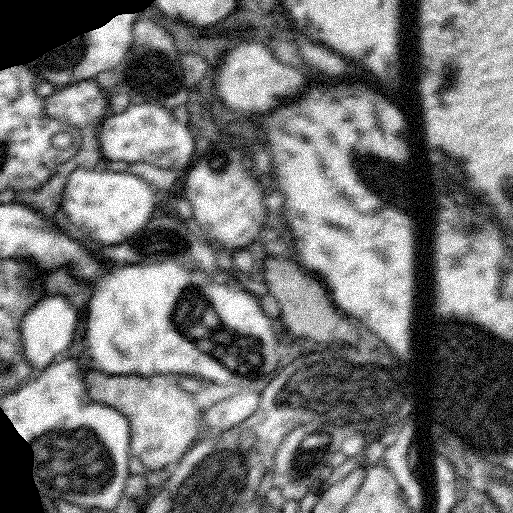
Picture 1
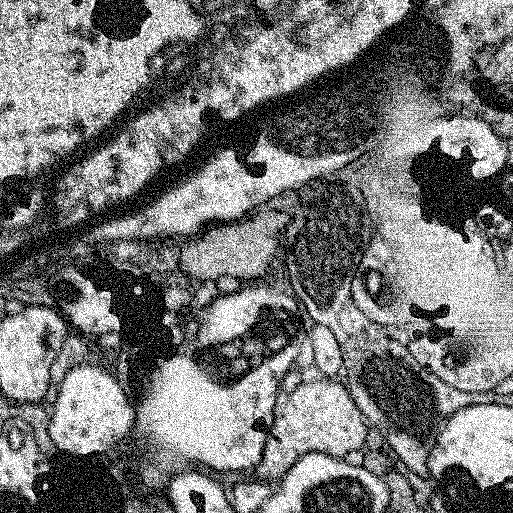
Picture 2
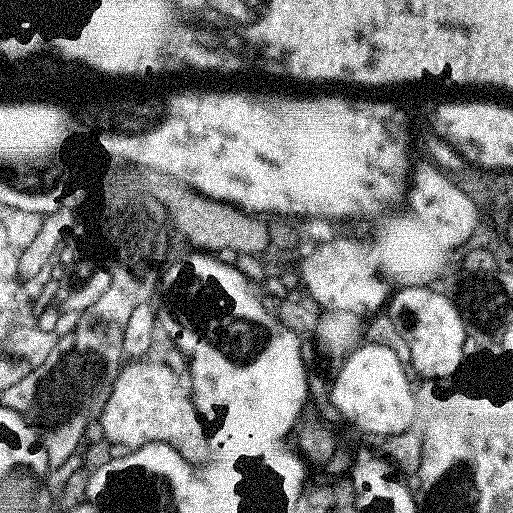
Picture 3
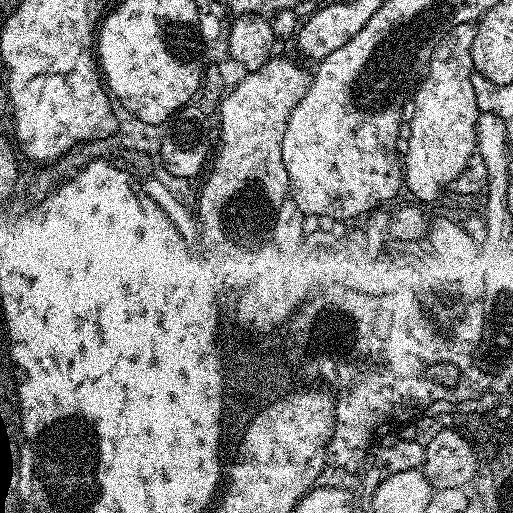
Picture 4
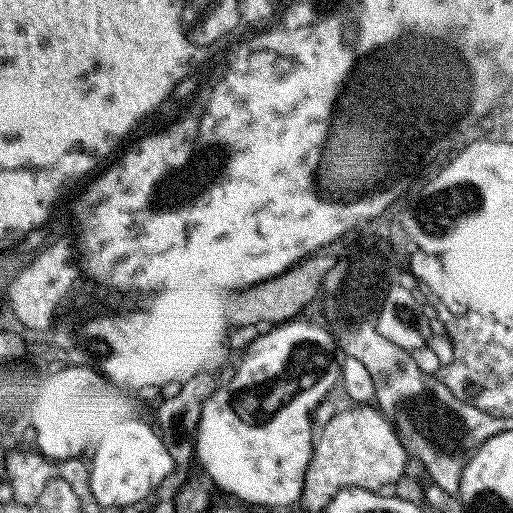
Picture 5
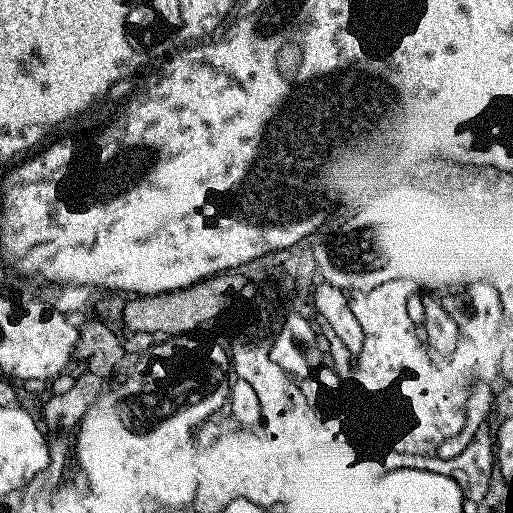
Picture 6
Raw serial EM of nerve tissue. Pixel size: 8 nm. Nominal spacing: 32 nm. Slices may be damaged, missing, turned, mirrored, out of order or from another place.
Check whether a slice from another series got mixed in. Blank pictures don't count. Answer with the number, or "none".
4

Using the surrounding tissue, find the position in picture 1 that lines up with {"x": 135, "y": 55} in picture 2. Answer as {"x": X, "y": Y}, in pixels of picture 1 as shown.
{"x": 439, "y": 133}

